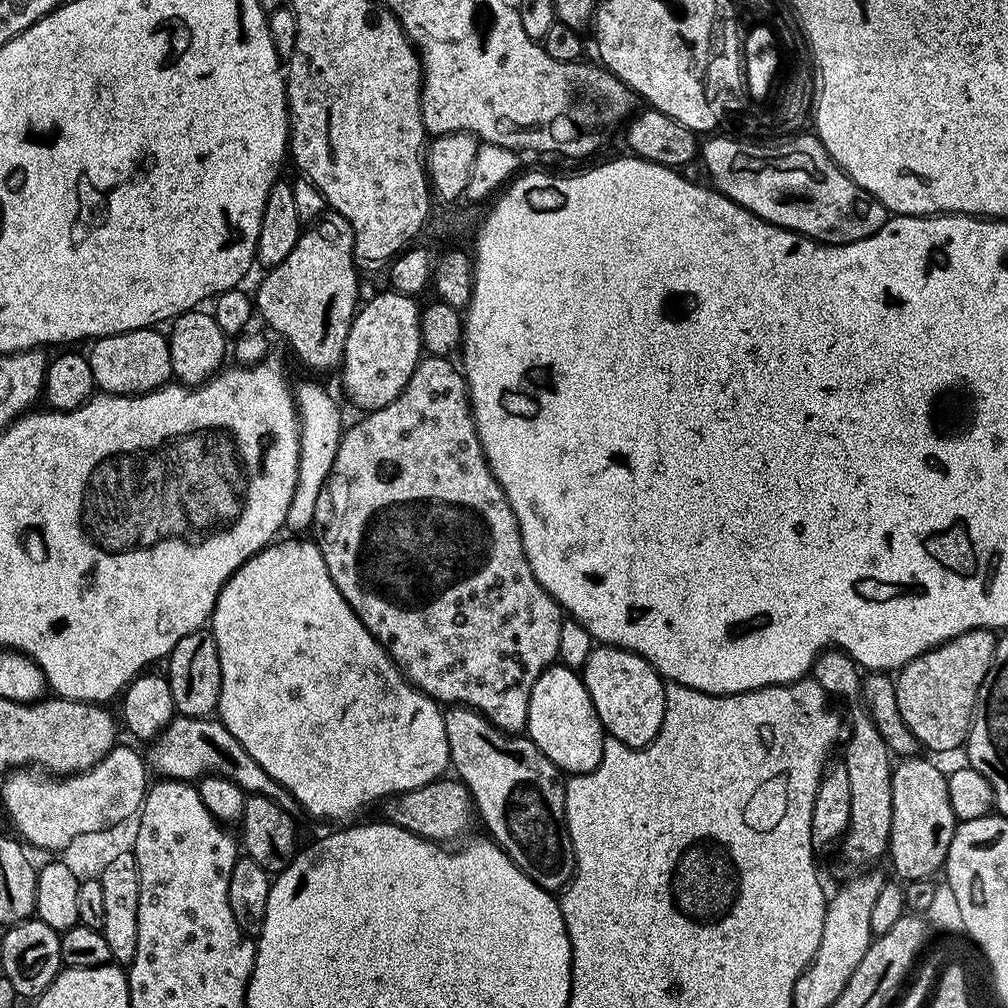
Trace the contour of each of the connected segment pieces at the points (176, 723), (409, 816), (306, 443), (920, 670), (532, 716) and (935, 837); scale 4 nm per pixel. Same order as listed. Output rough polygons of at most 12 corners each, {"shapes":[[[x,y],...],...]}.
{"shapes":[[[177,714],[147,748],[157,777],[224,776],[287,812],[296,799],[219,719]],[[441,778],[383,801],[391,823],[448,842],[477,823],[459,779]],[[296,384],[298,482],[285,527],[315,525],[338,454],[336,400],[320,384]],[[975,628],[895,673],[921,749],[965,747],[992,665]],[[579,671],[534,682],[526,735],[561,773],[592,772],[606,733]],[[928,760],[892,769],[887,855],[904,882],[944,867],[958,819]]]}

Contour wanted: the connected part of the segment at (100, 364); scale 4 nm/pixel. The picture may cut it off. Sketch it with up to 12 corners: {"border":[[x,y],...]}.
{"border":[[159,327],[91,341],[96,388],[143,396],[173,379]]}

